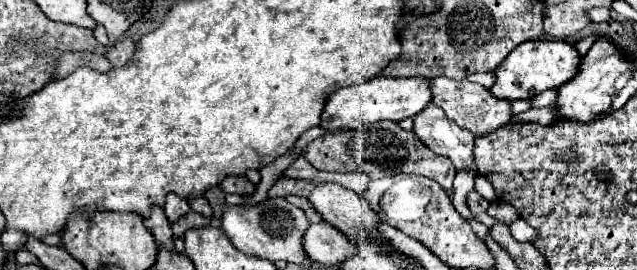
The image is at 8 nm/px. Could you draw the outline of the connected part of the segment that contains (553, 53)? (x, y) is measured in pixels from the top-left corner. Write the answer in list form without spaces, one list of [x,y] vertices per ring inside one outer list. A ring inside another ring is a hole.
[[[536,39],[536,41],[530,41],[530,43],[522,43],[494,71],[496,83],[494,83],[494,87],[490,91],[498,99],[510,99],[510,101],[528,99],[528,97],[538,95],[538,93],[542,93],[546,89],[560,87],[560,85],[568,83],[578,73],[580,61],[582,61],[582,55],[578,53],[574,43],[570,43],[570,41]]]

